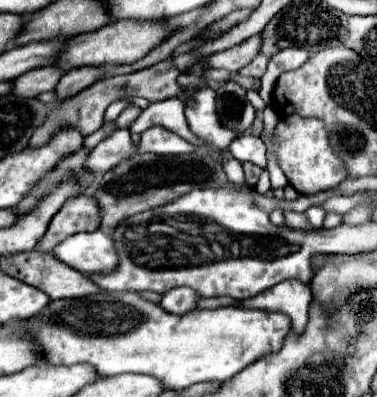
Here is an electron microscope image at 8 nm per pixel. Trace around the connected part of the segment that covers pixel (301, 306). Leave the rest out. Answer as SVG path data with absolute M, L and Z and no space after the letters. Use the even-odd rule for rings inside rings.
M286 280L254 298L242 300L242 306L254 306L264 310L284 310L294 322L292 324L294 334L300 336L308 324L310 302L312 302L310 286L302 286L302 282L296 282L296 280Z

